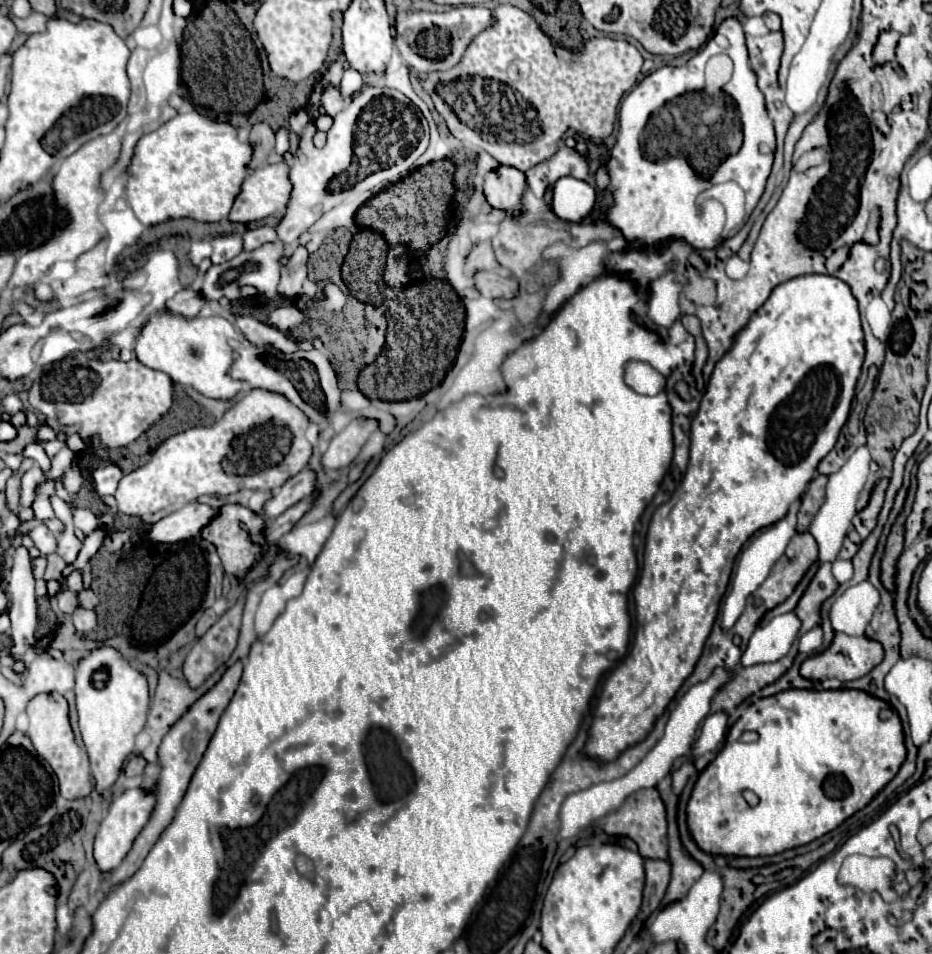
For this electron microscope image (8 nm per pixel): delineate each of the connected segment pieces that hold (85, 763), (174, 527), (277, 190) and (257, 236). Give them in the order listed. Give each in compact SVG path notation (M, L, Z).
M39 694L29 702L27 716L29 716L27 736L31 738L35 752L43 760L49 762L55 776L59 778L61 796L67 800L77 800L77 798L89 796L93 790L89 758L87 758L87 752L81 746L77 746L77 742L75 742L75 734L69 724L67 700L61 694Z
M189 502L181 510L175 510L173 514L155 522L147 532L147 540L167 544L191 540L197 534L201 534L203 526L207 526L211 518L217 518L217 514L219 514L217 508L211 508L201 502Z
M287 162L269 164L253 170L233 204L229 220L233 222L255 222L275 212L283 212L291 198L291 180Z
M261 226L261 228L255 228L255 230L245 232L245 236L243 236L243 248L245 250L257 250L259 246L263 246L267 242L275 242L275 240L277 240L275 228Z

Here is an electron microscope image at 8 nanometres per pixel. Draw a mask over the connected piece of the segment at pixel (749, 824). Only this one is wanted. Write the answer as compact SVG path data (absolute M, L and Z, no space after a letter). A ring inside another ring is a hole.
M785 690L785 692L779 692L779 694L771 696L771 698L761 698L755 704L751 704L745 710L745 714L731 726L731 730L727 734L727 740L725 740L725 746L721 748L721 752L715 756L715 760L699 776L699 780L697 780L695 788L693 788L691 800L687 804L689 830L691 830L691 836L695 838L695 842L699 844L699 848L709 852L709 854L715 854L715 856L771 856L771 854L785 852L789 848L797 848L797 846L809 844L815 838L821 838L823 834L827 834L833 828L837 828L843 820L853 816L857 810L865 808L895 778L895 774L899 772L901 764L907 758L905 734L903 734L901 718L893 710L891 718L881 720L879 714L881 714L883 708L887 708L887 702L883 702L881 698L871 698L871 694L863 694L863 690ZM743 732L757 732L759 740L743 742L741 740ZM743 790L753 790L759 796L761 802L755 808L751 808L745 802L743 794L741 794Z

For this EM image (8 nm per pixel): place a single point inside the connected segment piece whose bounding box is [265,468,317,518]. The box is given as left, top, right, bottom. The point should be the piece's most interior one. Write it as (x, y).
(303, 484)

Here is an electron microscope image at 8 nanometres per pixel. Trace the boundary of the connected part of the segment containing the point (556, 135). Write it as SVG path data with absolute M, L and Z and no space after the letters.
M501 4L493 12L497 24L481 32L469 44L463 60L455 68L421 78L423 88L433 98L435 108L445 118L451 134L483 148L503 166L513 166L523 172L549 160L559 150L569 128L595 140L611 136L617 106L623 94L635 86L641 72L641 52L627 40L611 38L591 38L585 42L583 52L571 52L551 42L527 12L509 4Z

